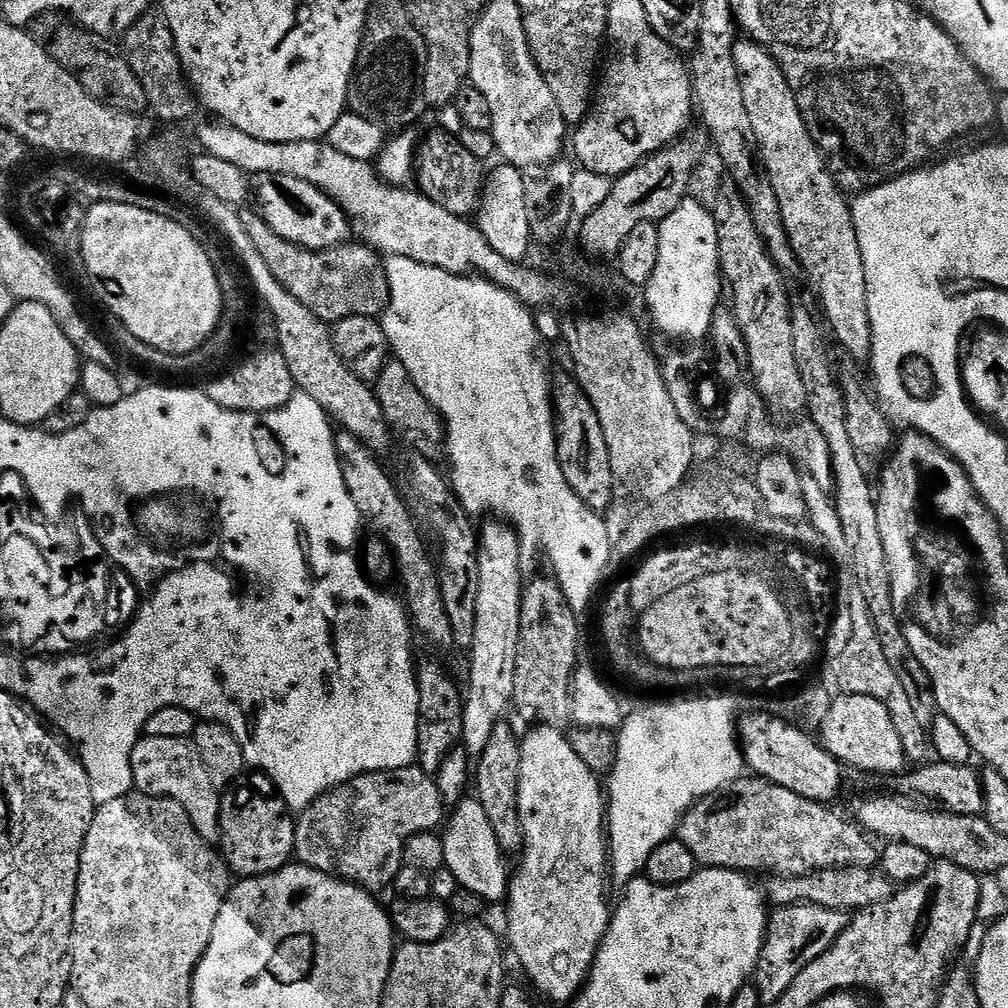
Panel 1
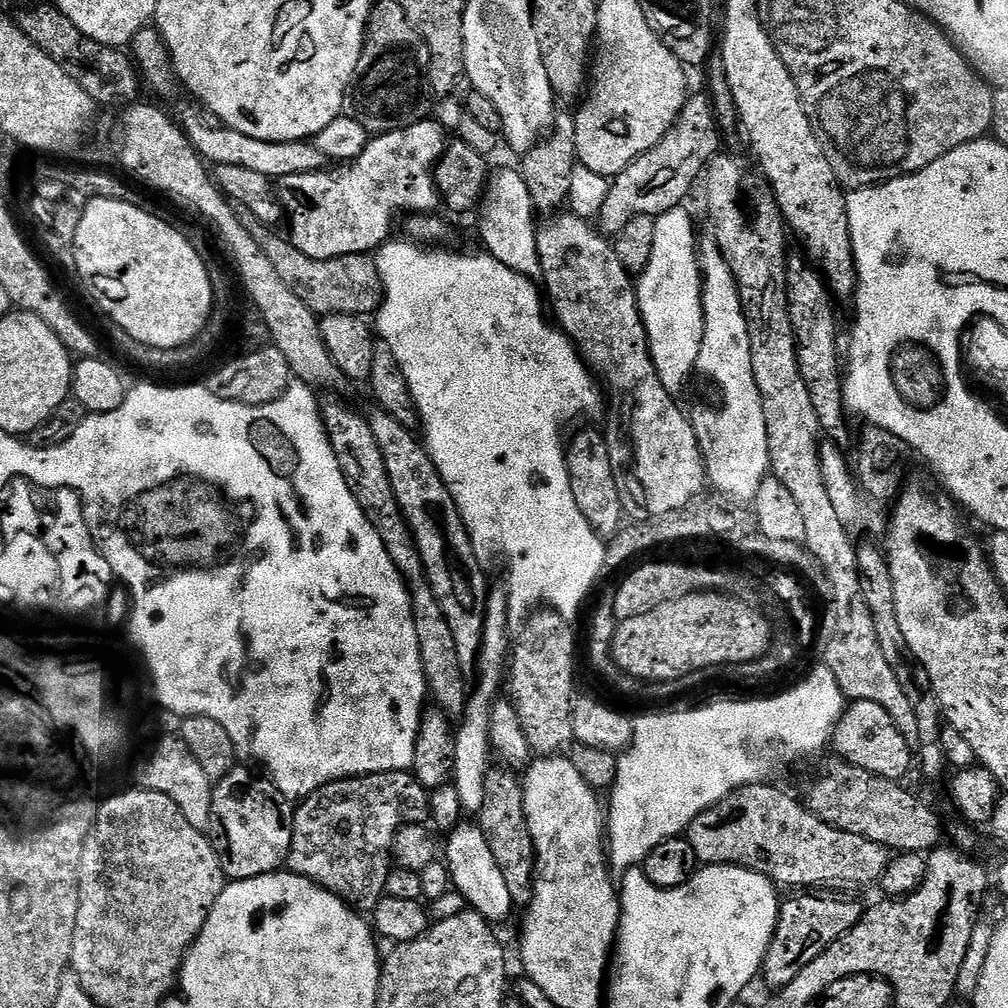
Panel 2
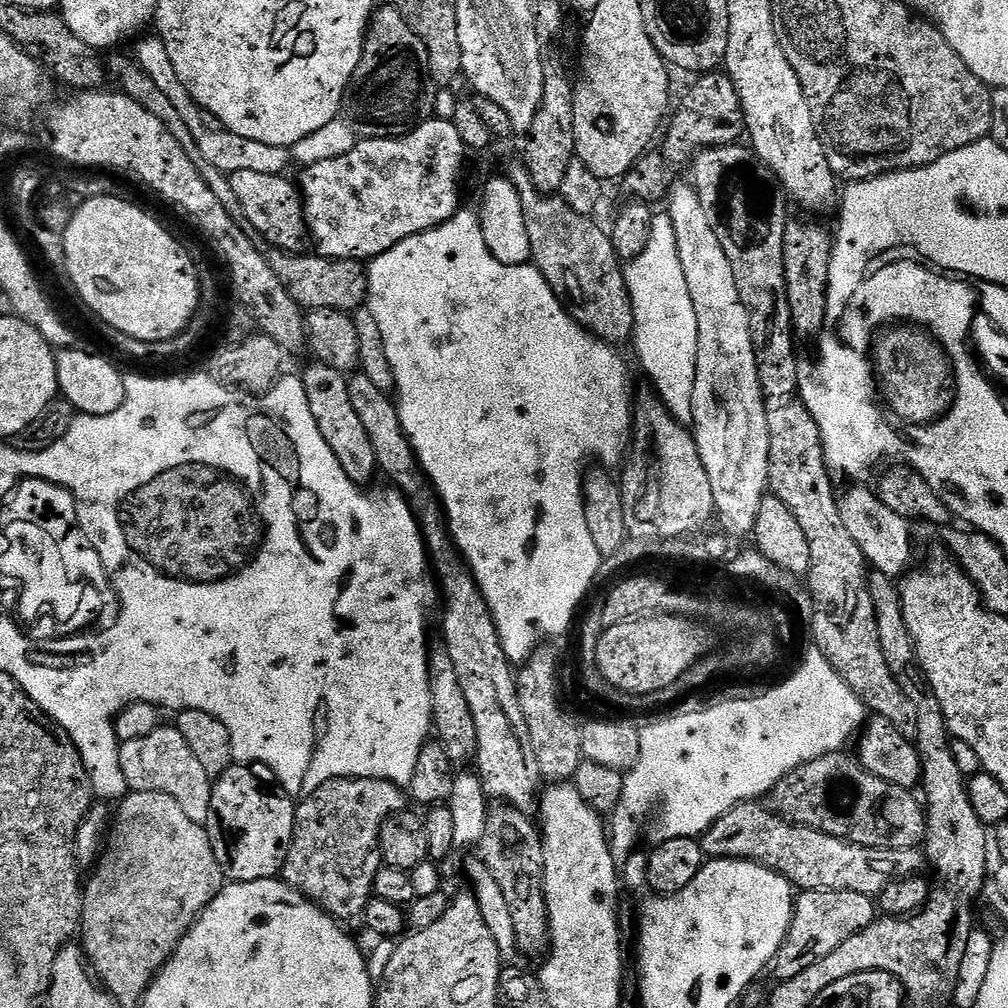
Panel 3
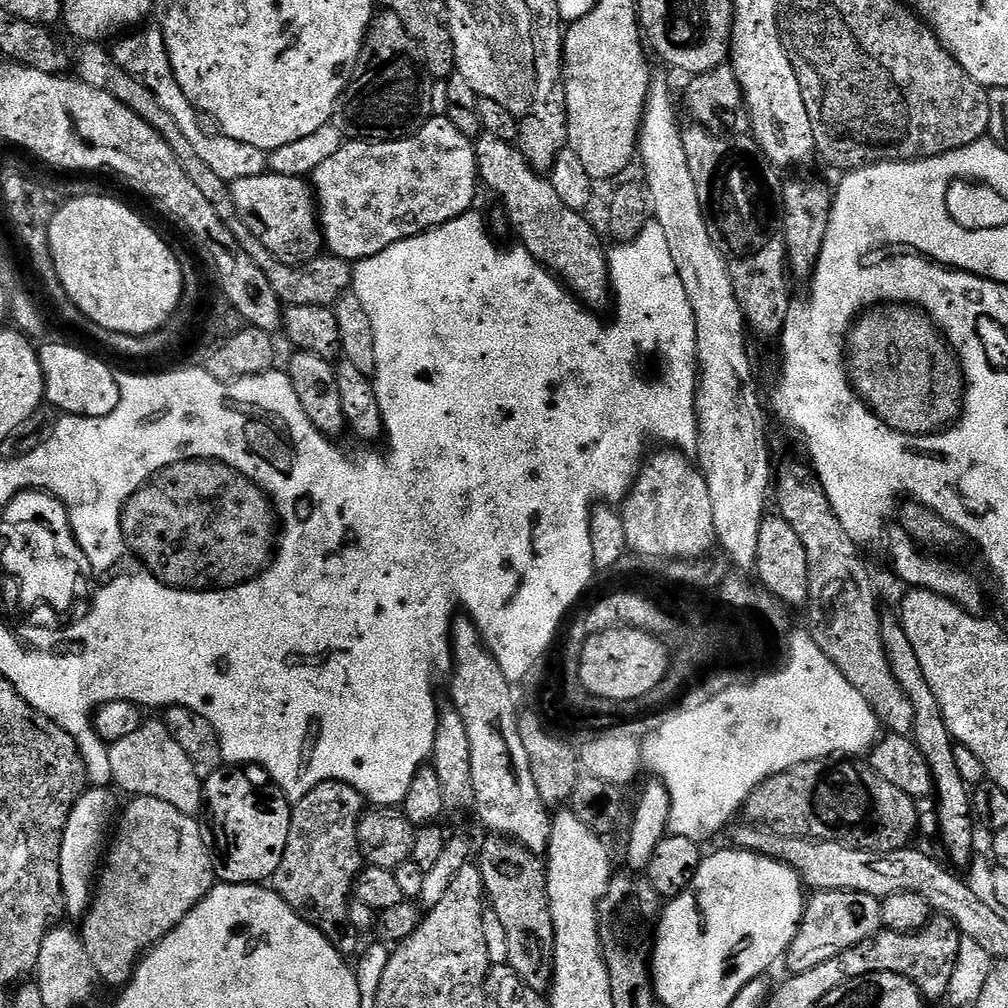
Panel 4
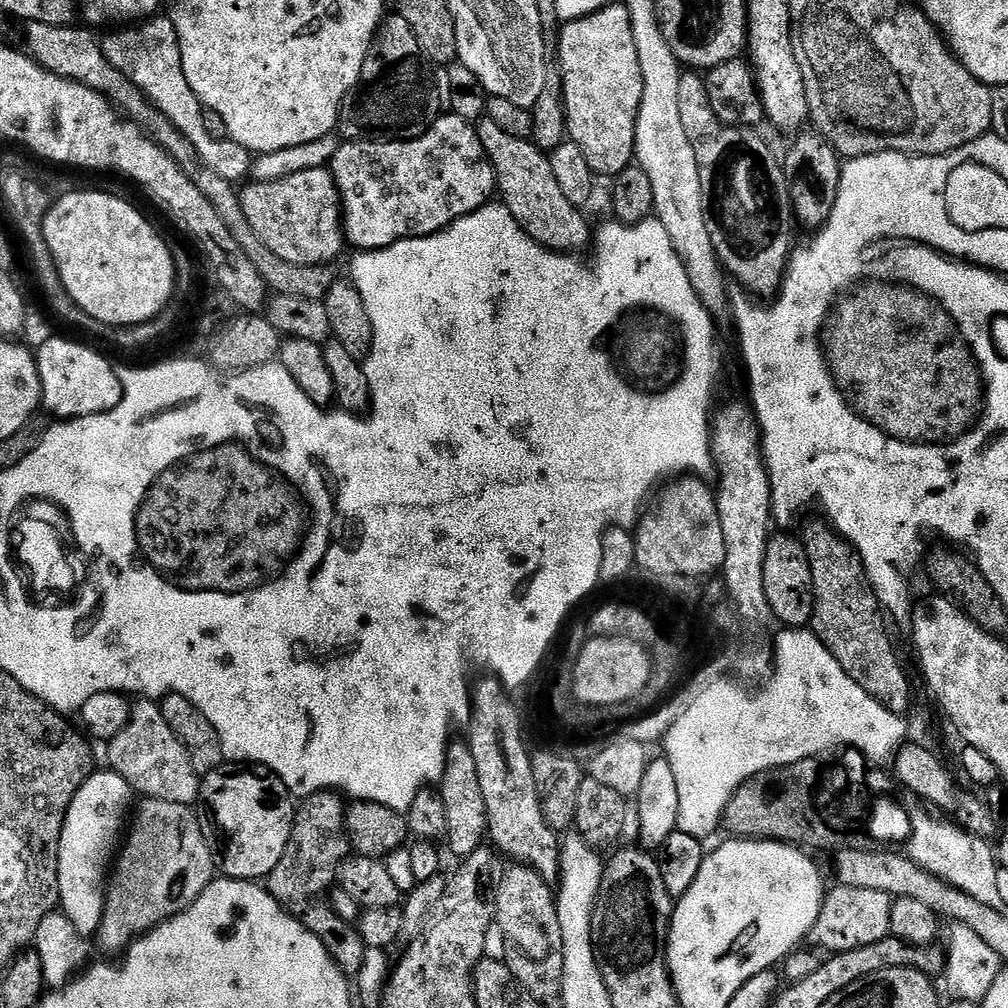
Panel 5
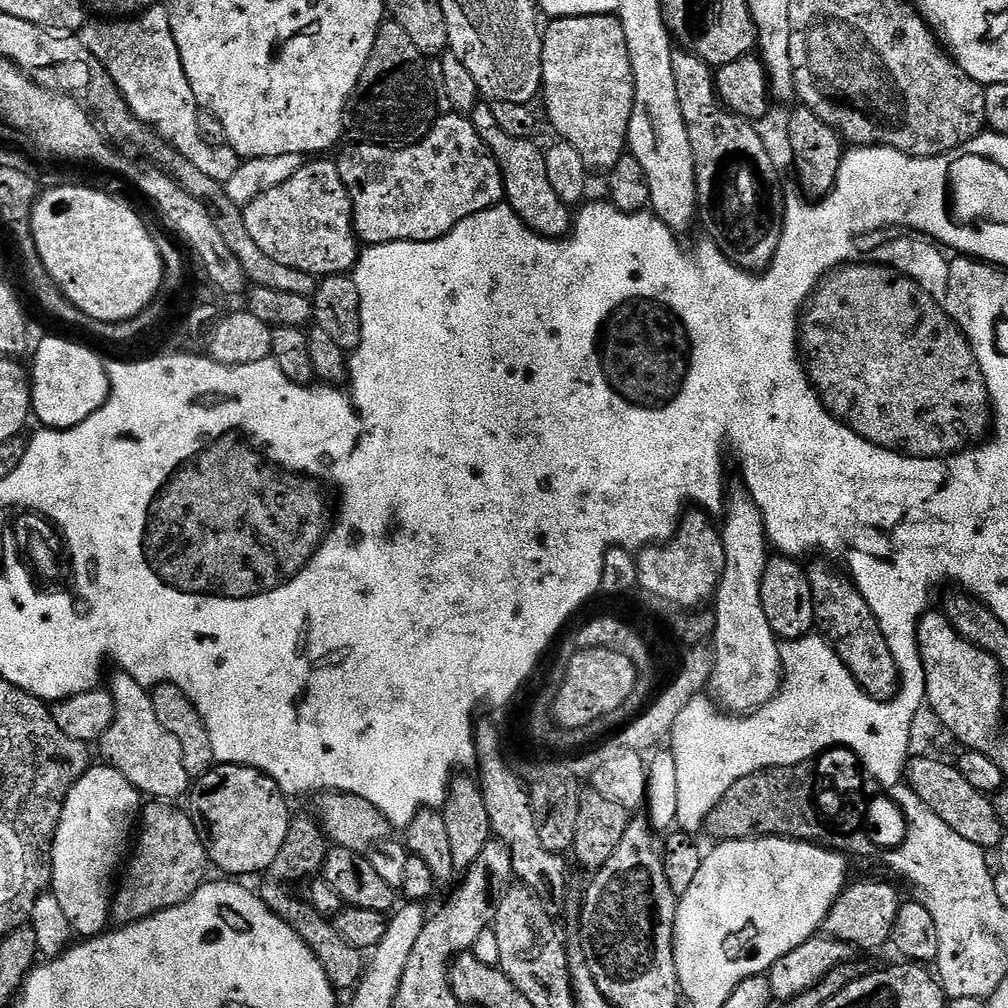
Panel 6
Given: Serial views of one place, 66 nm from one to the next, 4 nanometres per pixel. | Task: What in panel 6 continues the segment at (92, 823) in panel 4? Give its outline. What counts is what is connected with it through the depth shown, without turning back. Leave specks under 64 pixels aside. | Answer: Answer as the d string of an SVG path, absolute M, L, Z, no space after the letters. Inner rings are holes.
M107 766L89 767L66 798L52 843L50 892L58 898L77 937L98 936L109 927L114 881L134 836L134 825L142 808L140 800L142 796L136 787L122 778L118 770Z

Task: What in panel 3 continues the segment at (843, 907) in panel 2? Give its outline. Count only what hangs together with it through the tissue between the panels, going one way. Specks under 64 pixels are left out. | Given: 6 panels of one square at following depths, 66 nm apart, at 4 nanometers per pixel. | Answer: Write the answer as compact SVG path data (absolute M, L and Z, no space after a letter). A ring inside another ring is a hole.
M801 891L795 897L792 909L792 925L788 927L786 938L776 953L774 969L780 980L789 980L806 966L814 966L826 954L834 954L846 938L854 938L866 926L870 926L878 919L878 904L873 897L853 892L806 892Z

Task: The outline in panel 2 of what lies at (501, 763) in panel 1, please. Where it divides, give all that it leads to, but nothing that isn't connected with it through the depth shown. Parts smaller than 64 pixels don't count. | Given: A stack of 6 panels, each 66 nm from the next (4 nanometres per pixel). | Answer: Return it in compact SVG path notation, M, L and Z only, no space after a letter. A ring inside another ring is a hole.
M496 766L486 774L486 802L478 813L478 823L486 834L486 842L490 842L490 852L494 854L494 862L498 862L498 870L502 870L502 878L506 878L506 887L510 890L513 905L528 905L532 901L532 882L536 878L536 846L524 809L524 786L515 771Z

